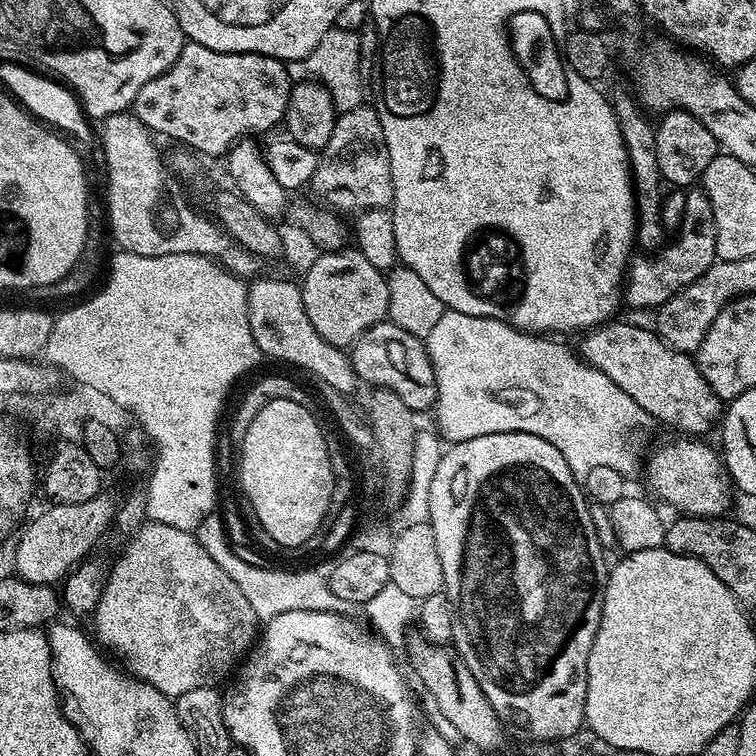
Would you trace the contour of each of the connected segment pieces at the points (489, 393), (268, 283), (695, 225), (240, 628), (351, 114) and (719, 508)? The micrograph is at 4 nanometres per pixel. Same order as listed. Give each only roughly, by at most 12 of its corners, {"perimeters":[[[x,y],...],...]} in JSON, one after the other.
{"perimeters":[[[445,310],[435,431],[636,472],[650,417],[559,339]],[[299,283],[247,285],[265,357],[317,376],[337,394],[358,379],[349,353],[306,318]],[[688,192],[676,245],[629,263],[622,300],[659,309],[716,263],[714,206]],[[176,524],[107,569],[96,634],[175,698],[258,636],[233,579]],[[375,107],[339,113],[310,185],[333,209],[391,205]],[[700,438],[648,460],[648,484],[686,516],[718,516],[734,485]]]}

